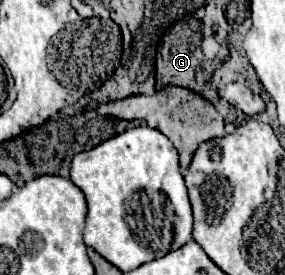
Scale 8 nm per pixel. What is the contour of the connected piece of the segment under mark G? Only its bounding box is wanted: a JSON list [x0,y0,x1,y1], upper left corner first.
[155,18,237,122]

